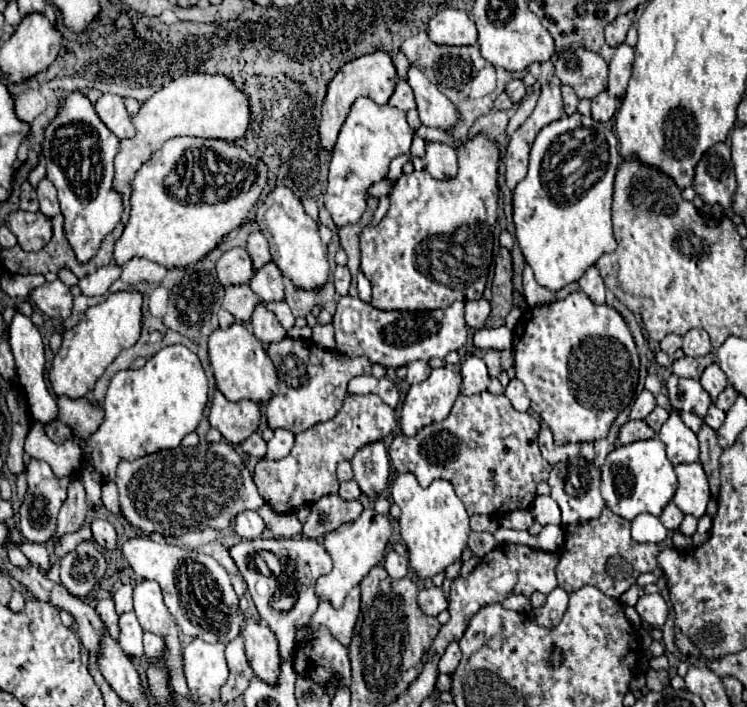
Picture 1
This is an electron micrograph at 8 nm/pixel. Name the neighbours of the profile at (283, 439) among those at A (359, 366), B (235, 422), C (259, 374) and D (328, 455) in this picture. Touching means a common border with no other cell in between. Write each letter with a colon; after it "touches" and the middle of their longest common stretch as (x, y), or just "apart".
A: touches (285, 429)
B: apart
C: apart
D: touches (286, 455)

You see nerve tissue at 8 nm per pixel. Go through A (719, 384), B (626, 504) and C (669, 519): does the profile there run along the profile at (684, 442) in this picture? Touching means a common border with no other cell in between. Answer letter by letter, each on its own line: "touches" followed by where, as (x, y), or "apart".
A: apart
B: touches (665, 451)
C: apart

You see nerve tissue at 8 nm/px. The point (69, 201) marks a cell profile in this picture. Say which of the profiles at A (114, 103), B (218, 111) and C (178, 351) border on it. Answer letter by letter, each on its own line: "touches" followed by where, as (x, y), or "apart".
A: touches (106, 125)
B: touches (114, 175)
C: apart

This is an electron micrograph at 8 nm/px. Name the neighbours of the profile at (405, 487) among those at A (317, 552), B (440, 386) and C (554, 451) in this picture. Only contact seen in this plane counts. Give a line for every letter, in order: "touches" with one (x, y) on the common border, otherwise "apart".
A: apart
B: apart
C: apart

